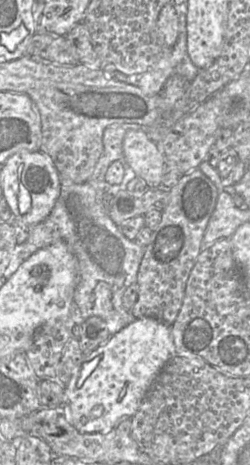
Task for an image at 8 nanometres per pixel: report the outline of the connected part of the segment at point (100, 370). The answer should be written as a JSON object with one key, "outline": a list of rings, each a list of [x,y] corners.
{"outline":[[[140,318],[135,319],[128,326],[121,329],[118,333],[112,335],[104,344],[92,351],[88,355],[82,356],[82,363],[76,366],[73,370],[69,382],[64,386],[64,405],[67,410],[70,424],[81,434],[90,433],[108,433],[113,430],[120,420],[123,418],[131,418],[138,411],[145,395],[152,386],[158,374],[161,372],[166,363],[176,355],[176,349],[174,346],[171,327],[159,322],[153,318]]]}

